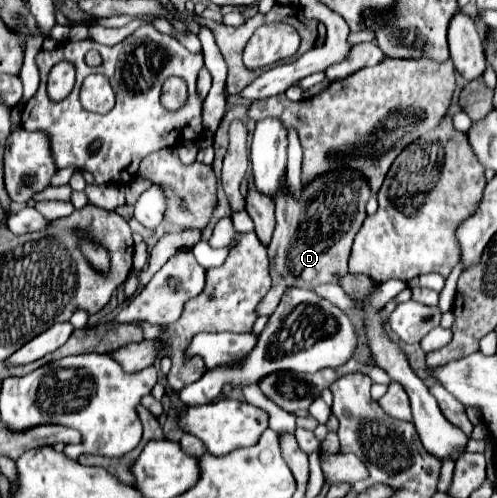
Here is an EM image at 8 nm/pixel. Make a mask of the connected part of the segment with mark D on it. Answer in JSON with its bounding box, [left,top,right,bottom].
[257,169,371,317]

